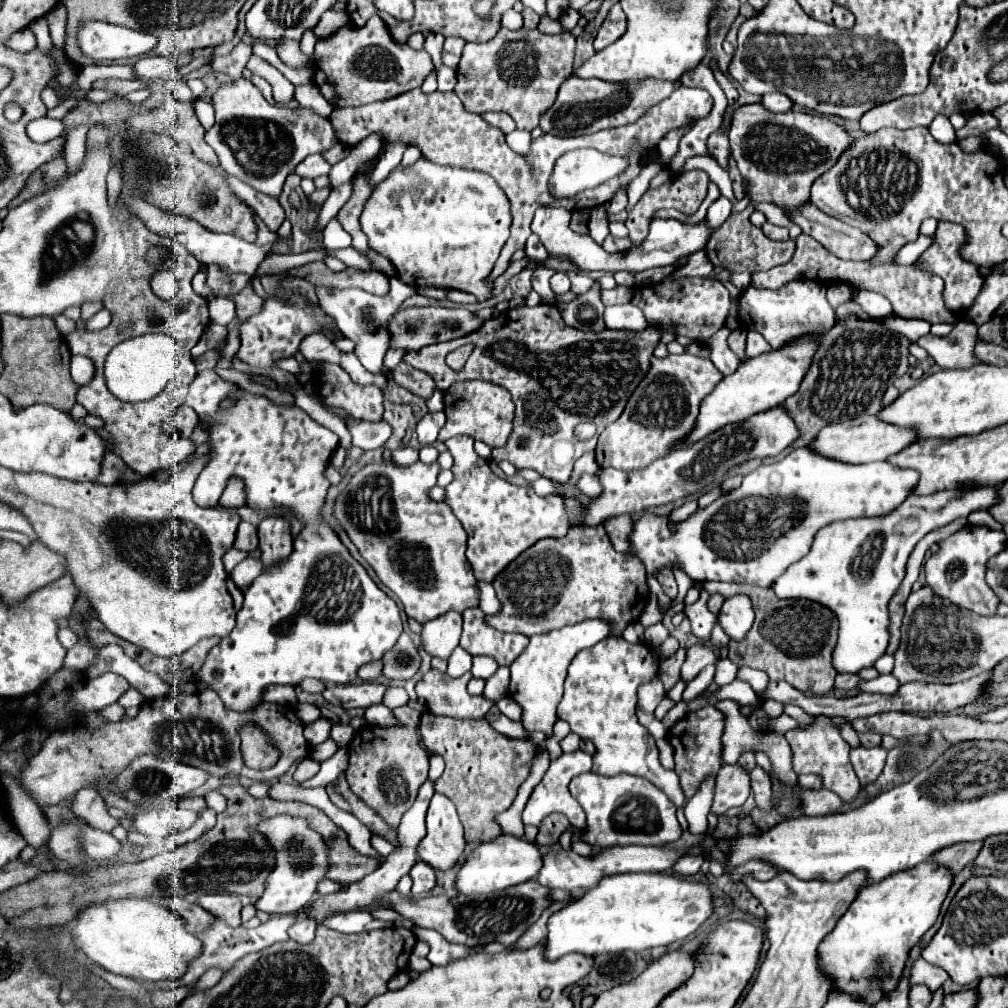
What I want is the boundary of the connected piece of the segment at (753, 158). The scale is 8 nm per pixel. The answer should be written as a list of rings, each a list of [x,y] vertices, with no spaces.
[[[760,103],[740,105],[732,111],[728,139],[732,157],[742,177],[748,179],[750,199],[770,201],[780,207],[798,207],[806,203],[814,179],[832,169],[840,155],[854,143],[854,137],[828,117],[794,109],[770,113]]]

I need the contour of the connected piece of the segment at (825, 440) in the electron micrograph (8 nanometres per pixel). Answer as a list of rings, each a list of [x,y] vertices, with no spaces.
[[[858,415],[856,419],[824,427],[808,447],[818,455],[824,455],[826,459],[836,459],[840,463],[872,463],[872,461],[884,461],[886,457],[902,451],[914,441],[916,433],[912,429],[902,429],[884,423],[876,419],[876,415]]]

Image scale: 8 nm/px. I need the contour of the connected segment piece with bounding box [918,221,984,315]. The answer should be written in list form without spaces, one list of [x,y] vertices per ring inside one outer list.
[[[940,221],[938,229],[936,229],[934,243],[918,259],[920,267],[924,267],[926,271],[936,273],[936,275],[940,275],[944,279],[944,305],[946,305],[948,311],[952,311],[956,315],[964,315],[966,313],[966,309],[974,303],[974,299],[980,293],[980,287],[984,283],[984,277],[980,275],[978,265],[962,259],[962,255],[960,255],[960,251],[962,251],[966,241],[968,241],[968,233],[966,233],[964,227],[960,227],[958,223]]]

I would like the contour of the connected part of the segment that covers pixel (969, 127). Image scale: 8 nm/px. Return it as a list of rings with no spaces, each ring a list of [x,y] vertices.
[[[976,113],[971,115],[967,124],[956,131],[958,139],[965,138],[967,133],[980,133],[980,135],[986,131],[996,129],[999,126],[998,119],[991,113]]]

